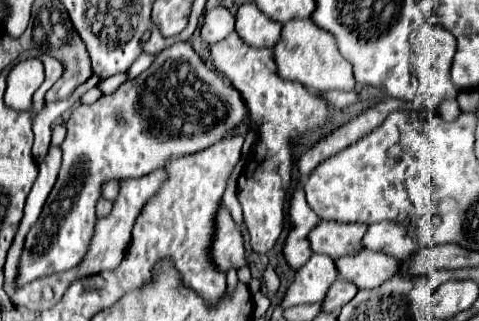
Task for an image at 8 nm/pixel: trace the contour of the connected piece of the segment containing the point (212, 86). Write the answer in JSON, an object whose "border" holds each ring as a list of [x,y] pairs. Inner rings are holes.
{"border":[[[175,43],[165,51],[155,55],[155,61],[147,71],[143,71],[133,81],[125,81],[115,93],[109,97],[101,97],[93,105],[79,105],[73,109],[67,121],[67,137],[61,145],[63,149],[63,167],[59,171],[59,179],[43,205],[43,211],[37,223],[29,229],[19,267],[17,267],[17,287],[31,283],[33,279],[67,271],[75,267],[93,235],[95,225],[95,203],[101,197],[101,183],[107,179],[123,179],[123,177],[141,177],[155,169],[161,169],[165,159],[179,157],[191,151],[201,151],[207,145],[223,139],[235,125],[245,121],[247,107],[231,85],[223,81],[223,77],[209,69],[199,55],[191,49],[189,43]],[[115,115],[121,115],[125,121],[115,121]]]}

